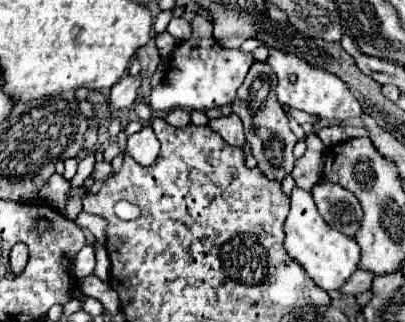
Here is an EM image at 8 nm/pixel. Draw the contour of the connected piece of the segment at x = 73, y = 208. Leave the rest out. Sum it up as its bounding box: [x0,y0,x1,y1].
[61,195,81,221]

